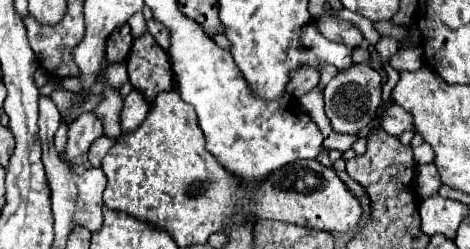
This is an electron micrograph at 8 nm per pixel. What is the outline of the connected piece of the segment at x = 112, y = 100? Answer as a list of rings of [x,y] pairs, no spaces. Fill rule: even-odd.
[[[106,89],[102,93],[102,103],[94,109],[94,113],[104,121],[104,135],[118,137],[120,135],[120,111],[122,111],[122,99],[118,91]]]

